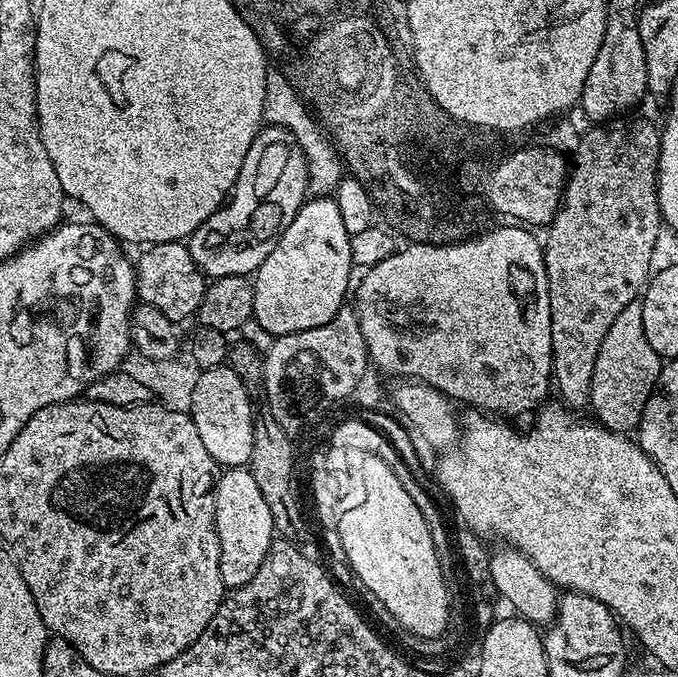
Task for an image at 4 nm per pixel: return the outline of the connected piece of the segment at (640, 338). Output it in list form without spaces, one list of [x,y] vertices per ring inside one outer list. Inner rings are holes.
[[[637,299],[614,318],[602,342],[602,350],[598,350],[590,405],[591,411],[596,411],[595,419],[613,432],[631,433],[639,425],[642,410],[659,381],[661,367],[662,358],[654,346],[646,342],[646,330],[642,330],[642,306]]]

